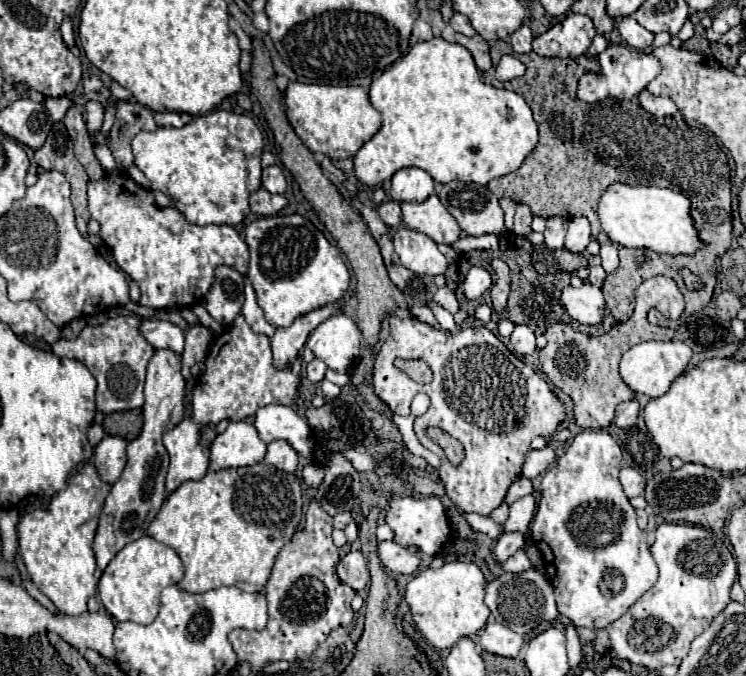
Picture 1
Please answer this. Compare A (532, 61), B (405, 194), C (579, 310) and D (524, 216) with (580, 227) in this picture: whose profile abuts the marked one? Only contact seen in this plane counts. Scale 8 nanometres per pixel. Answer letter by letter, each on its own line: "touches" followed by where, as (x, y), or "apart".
A: touches (578, 217)
B: apart
C: apart
D: apart

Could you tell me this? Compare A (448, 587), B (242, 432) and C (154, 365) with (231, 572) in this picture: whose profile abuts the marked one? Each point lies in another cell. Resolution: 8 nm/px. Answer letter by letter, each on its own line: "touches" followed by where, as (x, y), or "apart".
A: apart
B: touches (236, 467)
C: touches (155, 514)

